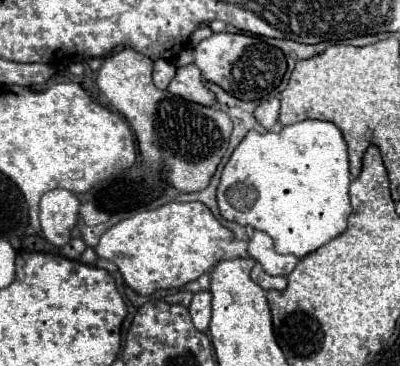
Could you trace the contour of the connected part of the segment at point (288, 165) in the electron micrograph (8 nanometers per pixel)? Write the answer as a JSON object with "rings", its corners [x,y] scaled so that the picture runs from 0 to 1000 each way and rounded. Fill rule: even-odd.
{"rings":[[[765,325],[710,347],[700,363],[650,369],[625,358],[585,407],[575,440],[560,456],[545,505],[545,566],[565,604],[590,604],[600,615],[670,637],[685,653],[695,691],[725,691],[745,708],[760,708],[865,626],[865,598],[880,582],[870,511],[870,418],[850,352],[820,331]]]}

